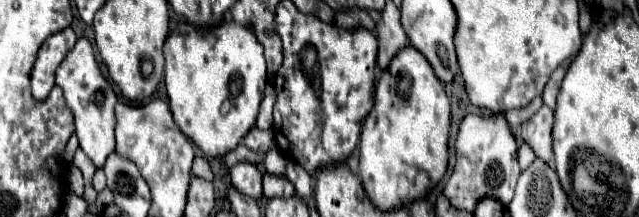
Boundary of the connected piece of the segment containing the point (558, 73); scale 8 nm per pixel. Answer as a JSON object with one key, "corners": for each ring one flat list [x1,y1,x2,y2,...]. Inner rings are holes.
{"corners":[[566,65,558,67,558,69,554,71,554,75,550,77,550,81,546,83,546,87,544,87,544,93,542,93,542,101,544,101,544,105,548,105,550,109,554,109,554,105,556,105,556,97,558,97,558,91,560,91,560,83,562,83,564,75,566,75]]}

